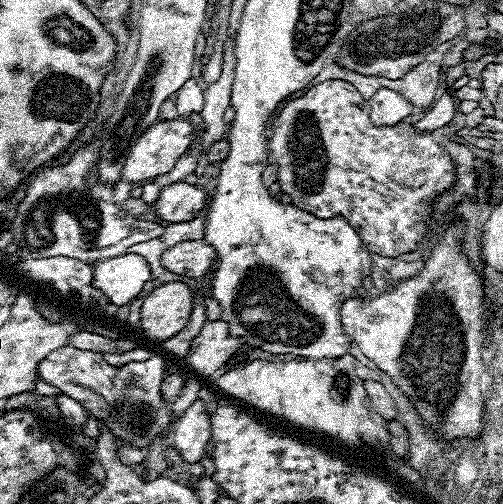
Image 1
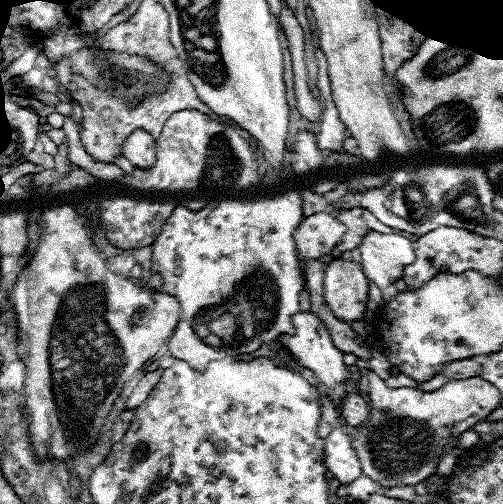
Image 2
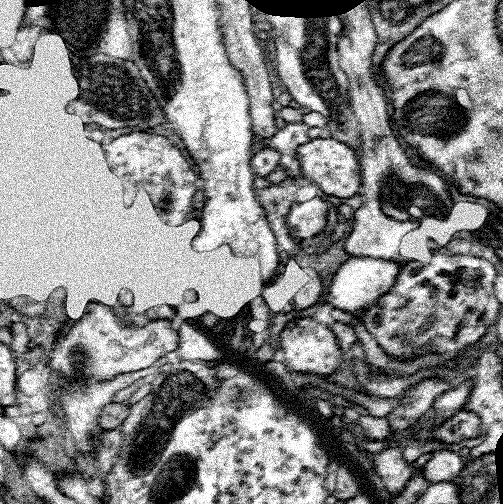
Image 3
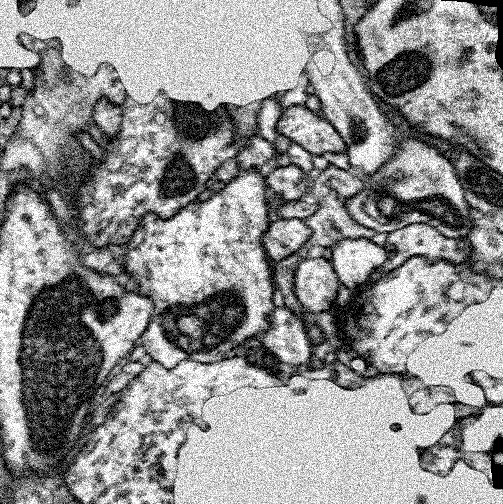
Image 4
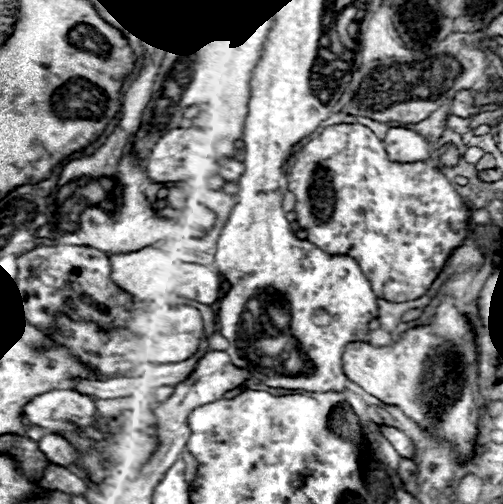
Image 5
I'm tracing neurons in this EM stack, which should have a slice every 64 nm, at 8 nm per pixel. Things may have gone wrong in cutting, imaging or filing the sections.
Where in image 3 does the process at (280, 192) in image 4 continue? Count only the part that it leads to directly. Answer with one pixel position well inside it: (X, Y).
(306, 221)

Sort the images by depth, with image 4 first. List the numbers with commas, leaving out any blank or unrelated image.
4, 2, 1, 5, 3

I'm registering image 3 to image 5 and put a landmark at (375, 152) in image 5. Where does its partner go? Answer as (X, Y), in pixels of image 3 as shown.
(113, 157)

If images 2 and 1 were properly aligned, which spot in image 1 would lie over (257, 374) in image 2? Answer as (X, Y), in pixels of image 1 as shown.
(258, 381)

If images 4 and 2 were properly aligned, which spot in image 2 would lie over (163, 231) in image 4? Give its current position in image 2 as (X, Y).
(192, 227)

